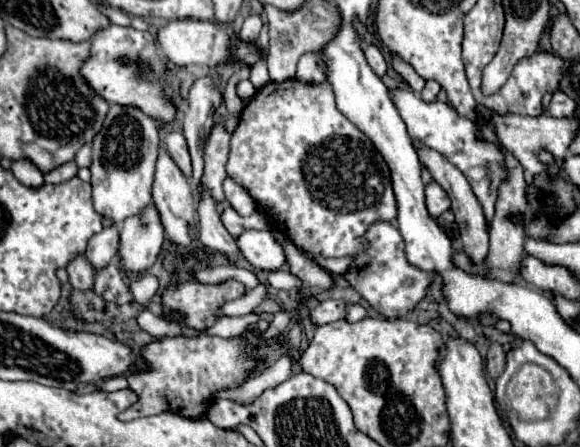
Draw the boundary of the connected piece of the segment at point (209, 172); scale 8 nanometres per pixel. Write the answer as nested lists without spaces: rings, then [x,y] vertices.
[[[223,121],[217,123],[211,129],[211,135],[207,139],[205,155],[203,155],[203,175],[201,175],[201,185],[211,193],[215,203],[225,201],[223,193],[223,179],[227,177],[225,165],[229,159],[229,139],[231,135],[225,131]]]

